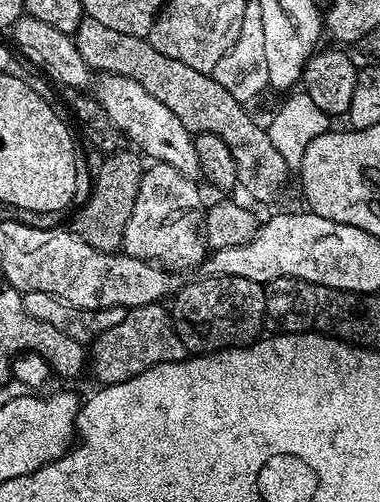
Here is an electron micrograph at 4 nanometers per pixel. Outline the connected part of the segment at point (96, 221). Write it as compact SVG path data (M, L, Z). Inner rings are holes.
M115 149L104 158L108 159L100 165L95 184L92 185L83 208L75 215L75 234L81 237L81 241L85 241L85 245L93 245L93 249L98 251L118 252L123 246L125 225L129 225L129 217L133 217L133 204L137 202L137 189L141 189L145 163L134 150L131 151Z

